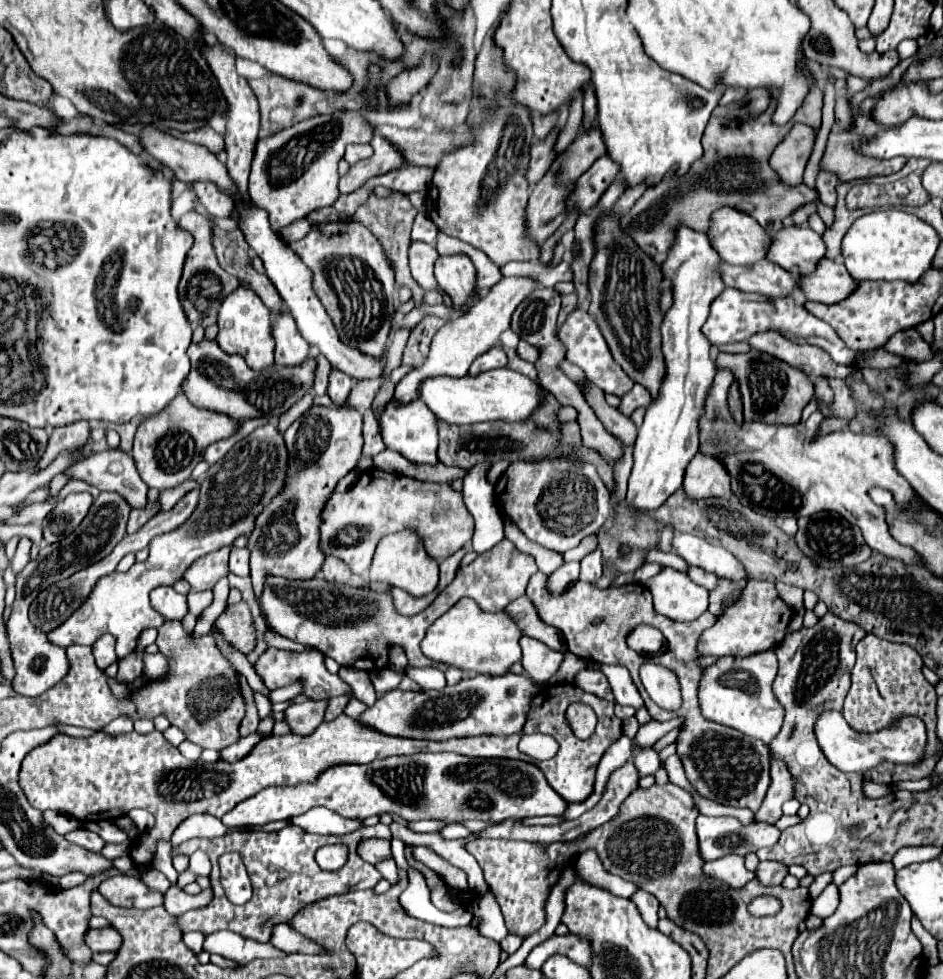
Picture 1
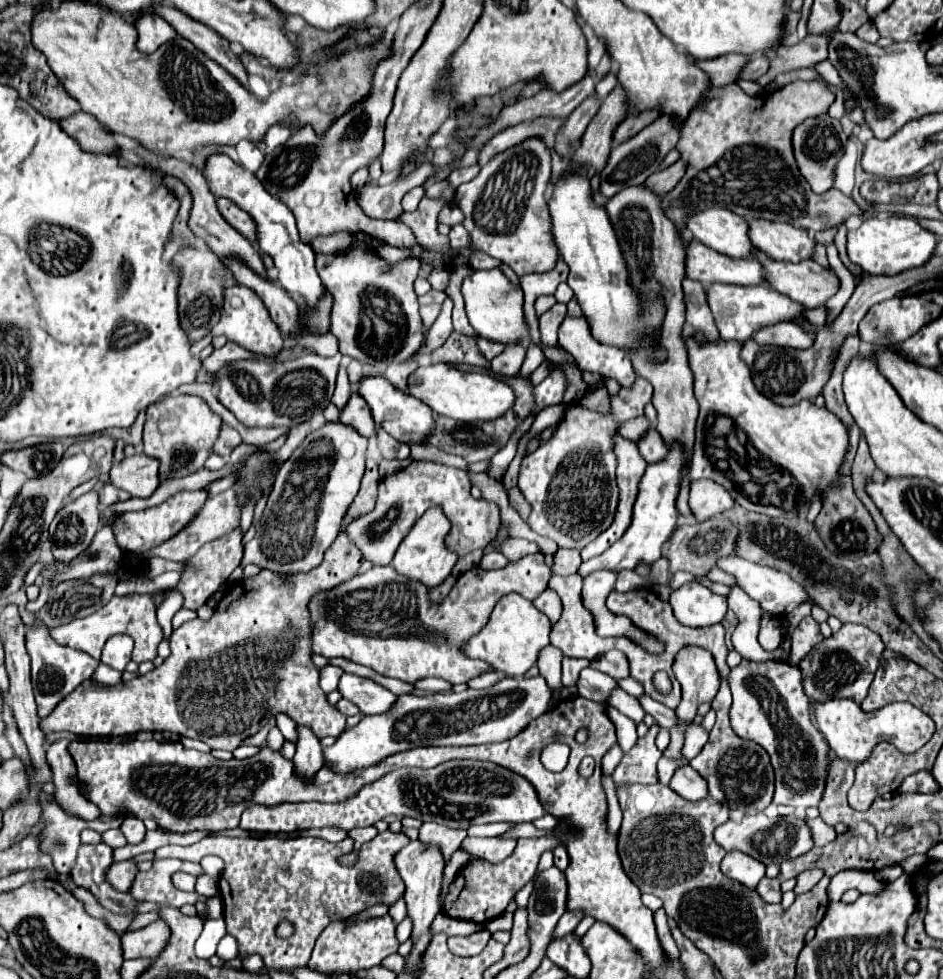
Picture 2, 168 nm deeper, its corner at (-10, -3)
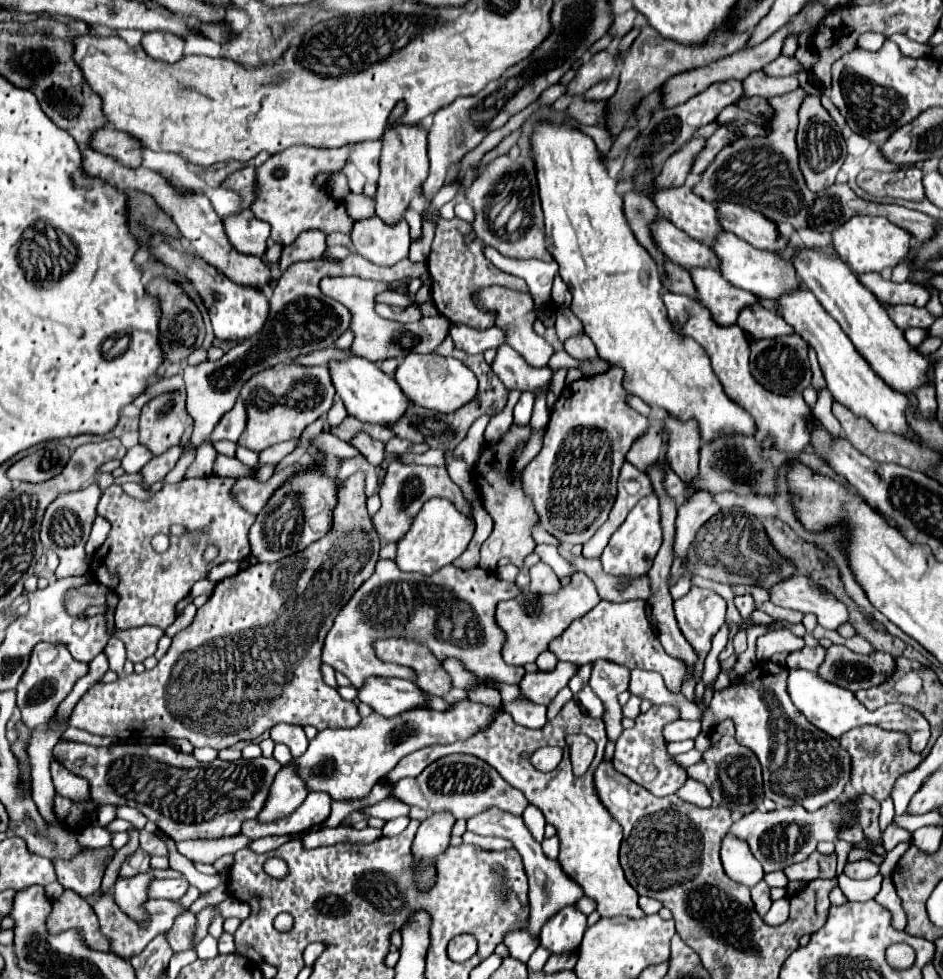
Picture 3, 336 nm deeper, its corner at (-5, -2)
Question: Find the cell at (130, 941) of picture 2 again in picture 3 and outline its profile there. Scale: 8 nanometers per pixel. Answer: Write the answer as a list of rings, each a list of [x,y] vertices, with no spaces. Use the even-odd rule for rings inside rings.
[[[192,912],[178,914],[178,920],[174,920],[174,926],[166,932],[166,940],[170,942],[170,948],[174,952],[190,948],[194,936],[194,924],[196,924],[196,916]]]

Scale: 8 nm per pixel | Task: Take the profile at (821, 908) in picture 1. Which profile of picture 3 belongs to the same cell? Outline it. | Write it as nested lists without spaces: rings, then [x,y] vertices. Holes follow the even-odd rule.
[[[878,872],[876,876],[872,876],[868,880],[852,880],[842,873],[838,876],[838,884],[840,884],[840,888],[848,900],[866,902],[878,894],[880,884],[882,884],[882,874]]]

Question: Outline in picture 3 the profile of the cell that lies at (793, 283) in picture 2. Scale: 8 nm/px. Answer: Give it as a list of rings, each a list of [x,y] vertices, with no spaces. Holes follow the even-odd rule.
[[[722,232],[718,236],[714,244],[714,252],[720,258],[722,276],[726,276],[726,280],[738,288],[744,288],[748,292],[754,292],[762,298],[772,298],[772,300],[780,300],[780,296],[784,296],[786,292],[794,292],[794,288],[800,288],[800,280],[796,278],[798,274],[794,272],[792,260],[784,260],[776,252],[758,250],[746,244],[744,240],[740,240],[738,236],[734,236],[732,232]]]

